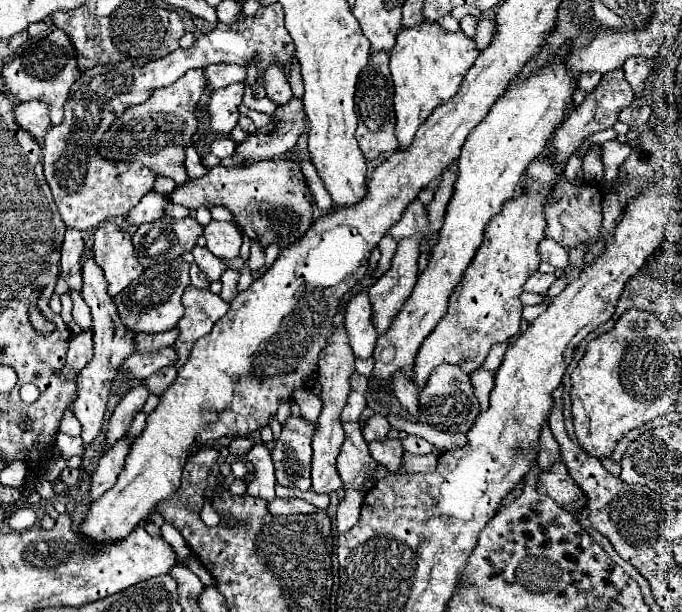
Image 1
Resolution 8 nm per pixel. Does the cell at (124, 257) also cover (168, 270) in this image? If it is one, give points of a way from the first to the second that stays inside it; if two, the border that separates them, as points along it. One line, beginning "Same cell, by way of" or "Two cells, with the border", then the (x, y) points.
Two cells, with the border (117, 296), (121, 294), (121, 291), (125, 290), (125, 287), (129, 286), (129, 283), (133, 282), (133, 279), (139, 277), (146, 268)

